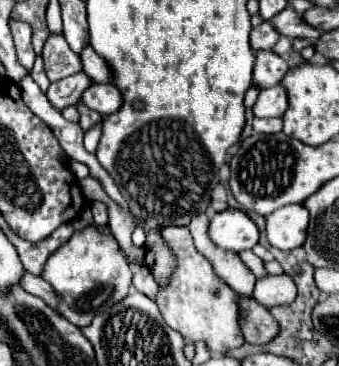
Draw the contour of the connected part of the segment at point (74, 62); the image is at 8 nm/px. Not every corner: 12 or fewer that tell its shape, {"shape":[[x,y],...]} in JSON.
{"shape":[[50,35],[42,59],[50,81],[82,69],[62,35]]}

